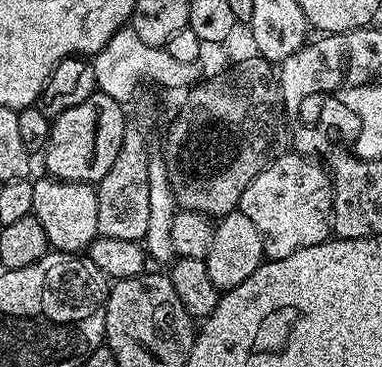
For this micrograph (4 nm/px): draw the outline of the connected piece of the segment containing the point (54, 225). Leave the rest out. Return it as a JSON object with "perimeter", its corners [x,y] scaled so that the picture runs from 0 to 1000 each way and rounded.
{"perimeter":[[[115,488],[86,490],[92,550],[84,586],[94,589],[102,616],[113,616],[113,638],[123,638],[131,678],[194,692],[220,689],[233,662],[257,646],[259,550],[251,510],[241,499]]]}

